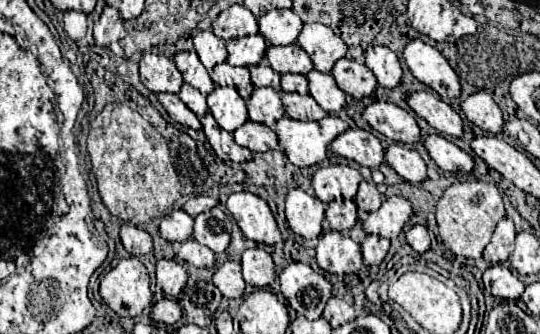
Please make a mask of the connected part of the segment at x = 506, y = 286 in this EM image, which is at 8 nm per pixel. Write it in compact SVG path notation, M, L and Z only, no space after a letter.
M493 264L483 272L483 284L485 288L495 296L503 300L519 300L523 294L523 282L513 276L513 272L503 264Z

